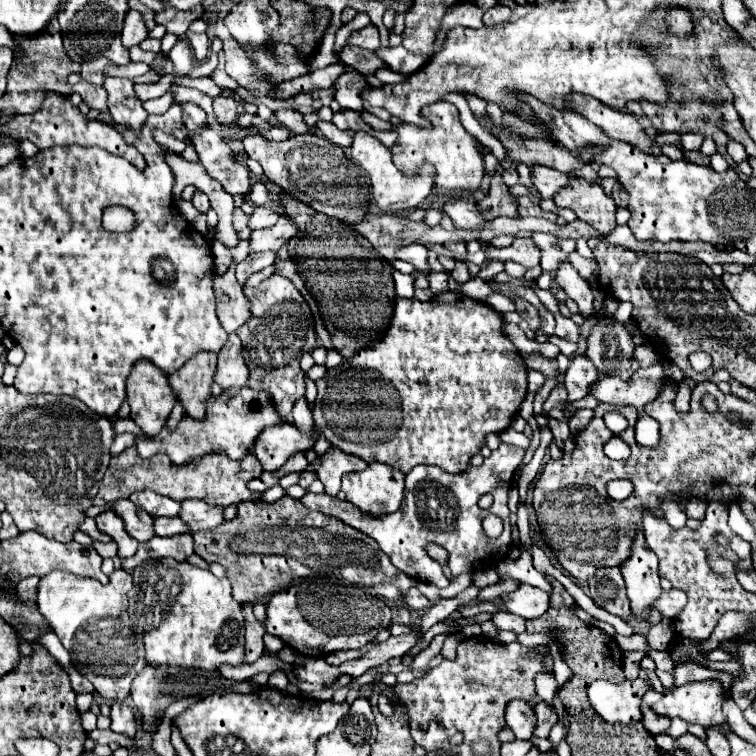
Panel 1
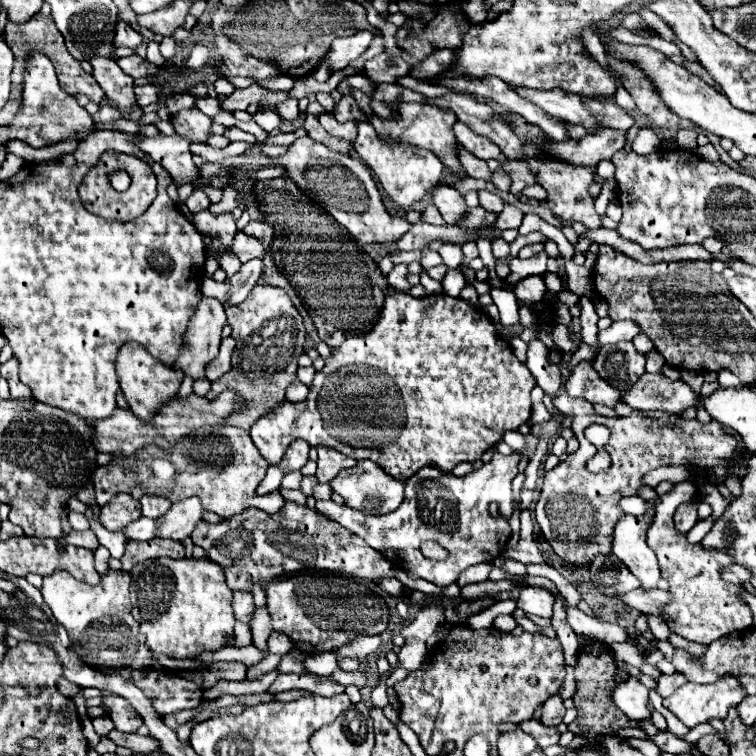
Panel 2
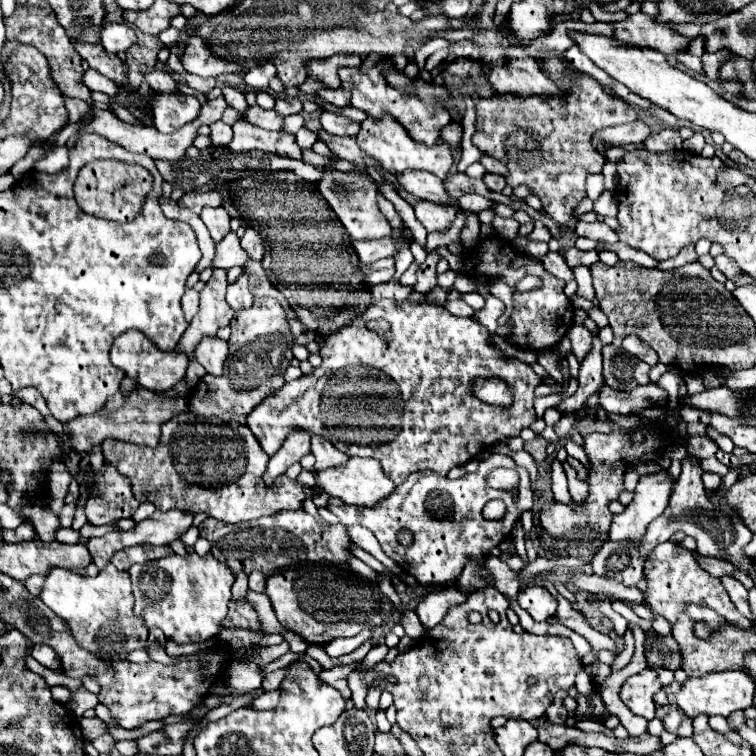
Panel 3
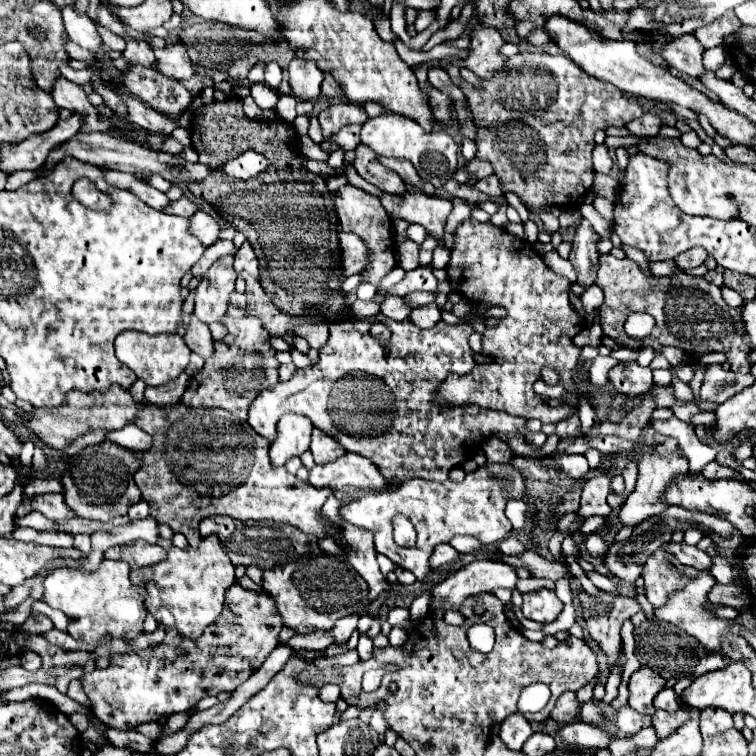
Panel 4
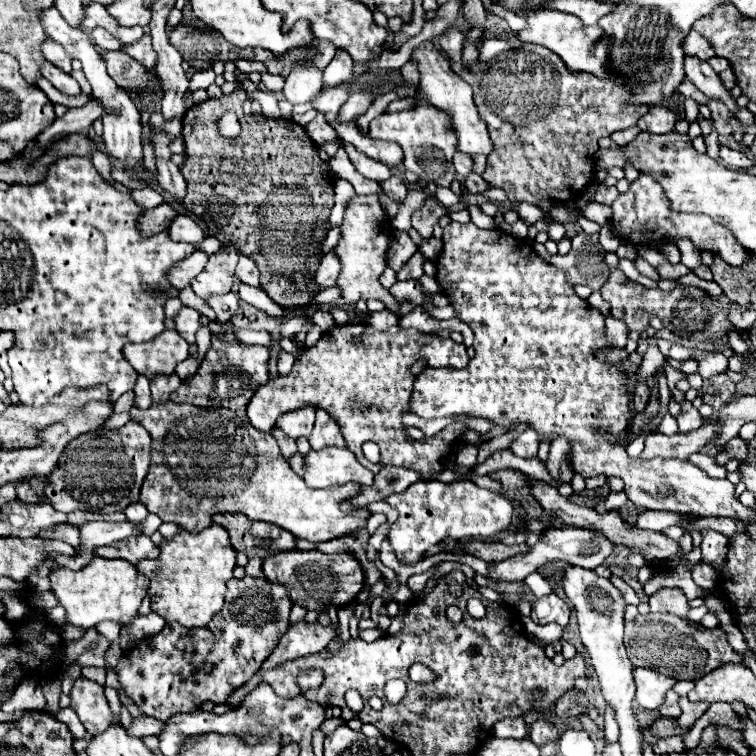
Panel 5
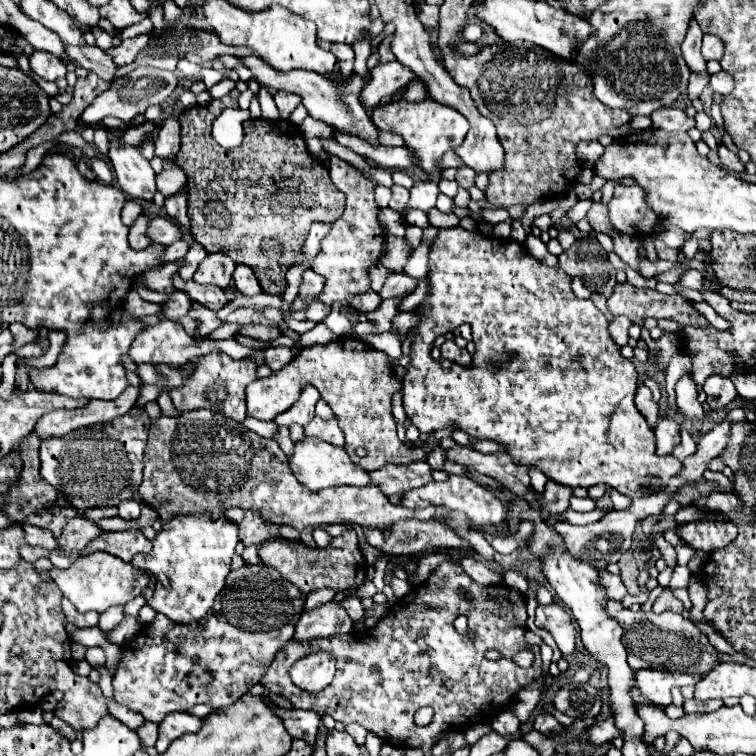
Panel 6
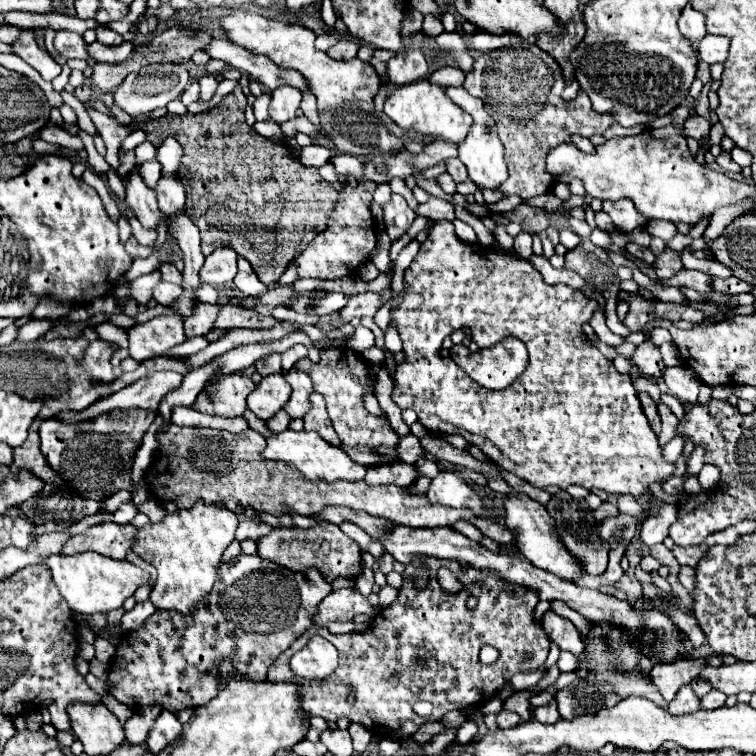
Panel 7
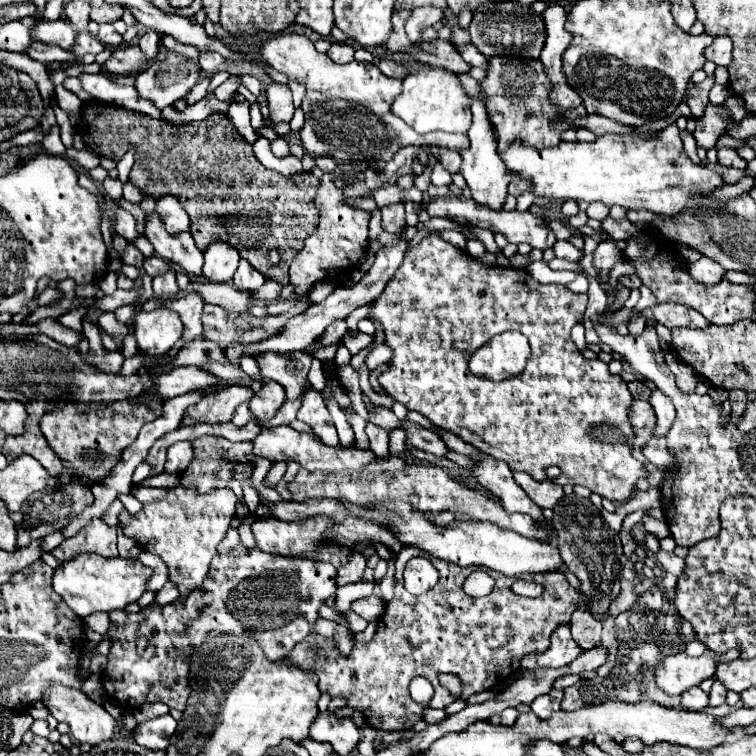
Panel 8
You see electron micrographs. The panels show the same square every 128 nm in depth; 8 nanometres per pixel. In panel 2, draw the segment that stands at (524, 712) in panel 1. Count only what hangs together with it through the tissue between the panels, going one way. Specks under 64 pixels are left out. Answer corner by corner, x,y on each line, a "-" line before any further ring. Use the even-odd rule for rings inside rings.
530,718
530,720
526,720
526,722
520,722
518,726
520,726
526,734
530,734
540,748
558,744
558,738
560,738
558,730
556,730
556,728
546,728
546,726
542,726
538,720
534,720
534,718

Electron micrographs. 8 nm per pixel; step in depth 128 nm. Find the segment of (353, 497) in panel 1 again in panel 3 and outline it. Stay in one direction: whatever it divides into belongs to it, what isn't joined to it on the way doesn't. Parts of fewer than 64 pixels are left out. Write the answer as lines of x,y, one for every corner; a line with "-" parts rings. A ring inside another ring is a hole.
350,458
348,464
340,466
340,468
330,468
324,472
316,474
316,482
322,486
322,490
330,496
340,498
344,504
354,504
354,506
376,506
380,500
388,498
394,492
394,484
392,480
384,474
382,466
378,460
374,458

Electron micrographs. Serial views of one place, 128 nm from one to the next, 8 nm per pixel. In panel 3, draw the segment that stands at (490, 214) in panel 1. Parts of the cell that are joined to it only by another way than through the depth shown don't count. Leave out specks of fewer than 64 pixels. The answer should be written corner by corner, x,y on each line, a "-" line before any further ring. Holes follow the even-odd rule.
458,210
456,214
456,220
444,228
444,230
438,230
438,232
432,232
428,234
428,240
426,240
426,250
434,250
438,246
450,246
454,242
460,242
460,234
466,226
466,212
464,210

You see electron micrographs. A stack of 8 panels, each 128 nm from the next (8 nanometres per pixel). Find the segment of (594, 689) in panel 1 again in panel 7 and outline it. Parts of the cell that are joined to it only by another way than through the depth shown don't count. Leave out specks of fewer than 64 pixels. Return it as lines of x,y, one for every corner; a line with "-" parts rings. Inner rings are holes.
680,660
674,664
656,664
650,670
650,682
658,688
658,692
664,696
666,702
672,702
678,688
684,684
690,684
698,678
704,660

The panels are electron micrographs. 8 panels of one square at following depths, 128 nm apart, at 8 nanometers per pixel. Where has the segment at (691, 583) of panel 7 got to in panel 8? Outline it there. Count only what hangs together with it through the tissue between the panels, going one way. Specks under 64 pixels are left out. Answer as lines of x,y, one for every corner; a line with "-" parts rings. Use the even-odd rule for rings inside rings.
660,550
658,554
656,554
656,558
658,558
658,562
662,564
662,568
666,570
666,572
670,572
670,574
674,574
674,576
680,576
682,574
682,570
684,570
684,558
678,558
676,554
672,554
672,552
664,552
664,550

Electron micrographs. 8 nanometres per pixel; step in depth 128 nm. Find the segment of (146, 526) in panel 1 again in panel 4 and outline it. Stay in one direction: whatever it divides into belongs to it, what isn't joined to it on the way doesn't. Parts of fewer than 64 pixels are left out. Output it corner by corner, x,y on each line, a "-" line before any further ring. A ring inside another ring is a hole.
102,442
98,446
86,448
78,456
72,456
62,478
66,504
86,520
108,522
114,516
126,514
132,504
140,502
140,490
136,488
132,478
132,474
140,466
140,458
142,456
136,456
128,448
112,442

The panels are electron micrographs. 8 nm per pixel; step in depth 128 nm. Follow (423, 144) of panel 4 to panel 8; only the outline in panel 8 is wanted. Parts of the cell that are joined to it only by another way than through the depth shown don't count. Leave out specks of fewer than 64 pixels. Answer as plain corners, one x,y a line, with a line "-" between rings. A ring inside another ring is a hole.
420,66
420,70
408,74
402,80
402,94
394,100
392,114
402,118
416,132
468,132
472,124
468,94
462,90
456,74
432,66

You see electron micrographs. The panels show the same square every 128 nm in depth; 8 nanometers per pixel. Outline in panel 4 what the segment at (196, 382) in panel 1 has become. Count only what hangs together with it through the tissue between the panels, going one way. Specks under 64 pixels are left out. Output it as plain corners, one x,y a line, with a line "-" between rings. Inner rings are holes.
232,258
218,260
204,274
204,280
196,288
194,316
204,324
222,320
228,316
228,300
234,292
236,272
232,268

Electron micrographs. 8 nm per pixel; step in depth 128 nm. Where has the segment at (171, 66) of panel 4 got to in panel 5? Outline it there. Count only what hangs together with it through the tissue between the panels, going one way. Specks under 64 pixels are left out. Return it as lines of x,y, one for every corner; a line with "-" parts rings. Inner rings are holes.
144,36
140,42
136,42
136,44
132,44
132,46
124,46
124,52
126,54
130,54
130,56
134,56
134,60
138,60
138,62
144,62
144,66
148,68
156,68
156,64
158,64
158,54
152,50
152,40
150,40
150,36

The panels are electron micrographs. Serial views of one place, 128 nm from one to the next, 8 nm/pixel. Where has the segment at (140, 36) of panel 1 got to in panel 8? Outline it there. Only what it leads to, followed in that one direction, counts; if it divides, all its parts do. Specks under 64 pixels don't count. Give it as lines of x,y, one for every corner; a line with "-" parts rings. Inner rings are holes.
102,24
98,30
98,40
110,48
118,48
122,44
122,36
114,30
112,24

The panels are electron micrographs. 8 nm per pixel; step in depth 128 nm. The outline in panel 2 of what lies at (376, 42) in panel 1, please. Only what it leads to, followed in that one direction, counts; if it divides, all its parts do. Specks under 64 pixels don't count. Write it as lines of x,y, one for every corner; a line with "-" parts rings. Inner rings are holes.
358,30
352,36
336,38
332,42
332,50
328,56
328,66
332,72
346,68
352,60
356,60
364,50
368,50
370,42
374,40
374,34
370,30

